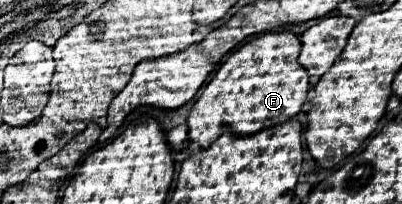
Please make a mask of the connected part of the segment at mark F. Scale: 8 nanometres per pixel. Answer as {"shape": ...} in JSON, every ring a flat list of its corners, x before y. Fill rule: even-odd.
{"shape":[[283,31,259,35,233,51,227,61,221,63,187,117,189,141,207,149,221,137,223,127,245,137,293,119,301,111,309,91,309,73,305,73,297,61,299,49,299,39,293,33]]}

